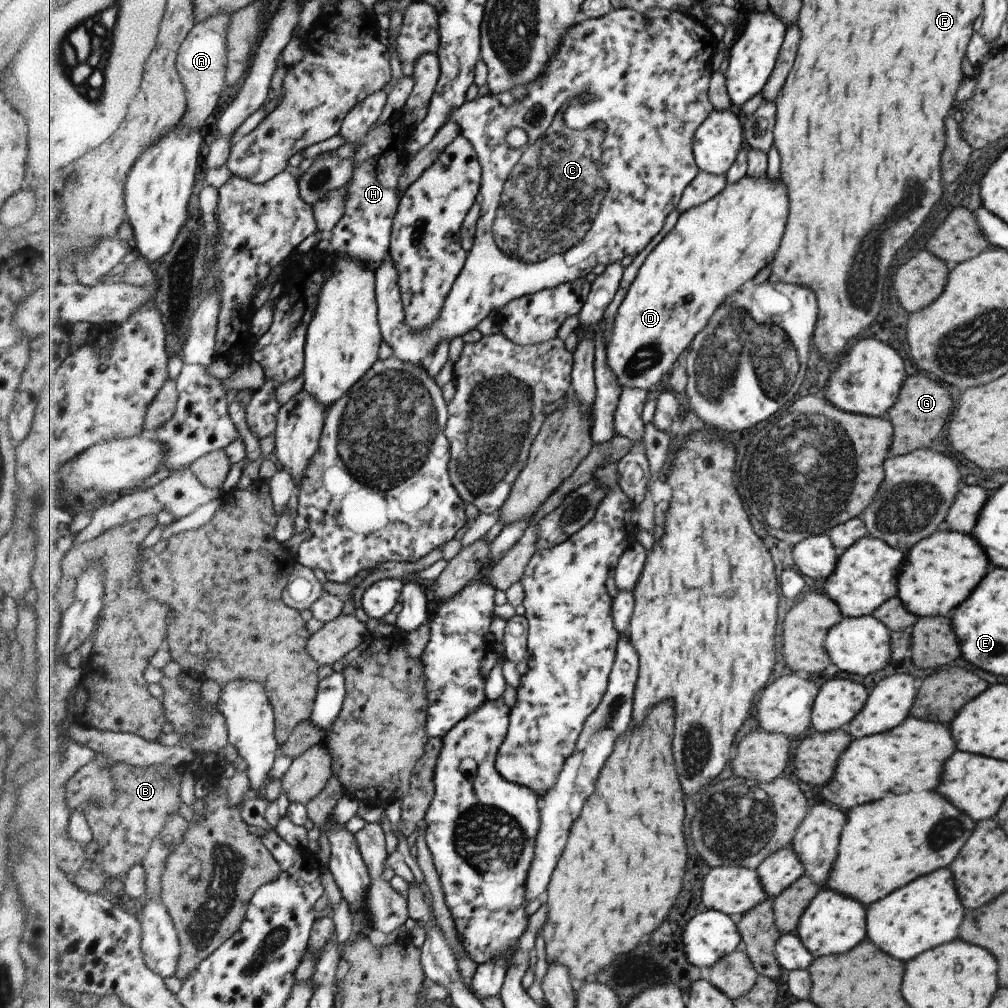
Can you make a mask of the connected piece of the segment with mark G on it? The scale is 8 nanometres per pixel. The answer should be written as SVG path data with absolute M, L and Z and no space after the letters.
M919 372L906 375L901 383L899 394L896 396L895 404L892 404L885 414L893 429L888 456L899 456L915 449L927 448L931 440L945 426L949 414L951 414L951 398L941 384L931 382Z

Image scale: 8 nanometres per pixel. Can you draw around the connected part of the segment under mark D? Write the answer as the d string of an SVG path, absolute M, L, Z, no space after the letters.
M751 175L744 176L739 182L727 183L727 186L715 198L709 200L701 206L692 208L681 214L677 220L676 225L662 238L662 241L646 256L644 263L640 267L638 274L627 291L620 307L615 316L613 323L613 336L607 346L608 363L615 374L619 377L620 385L623 387L633 387L638 389L645 389L648 391L657 391L660 388L663 376L667 372L671 373L673 368L678 364L677 358L681 356L681 352L685 352L690 348L695 340L695 337L703 332L703 329L714 318L714 314L723 303L727 302L729 298L738 292L745 284L749 284L763 268L770 266L775 260L777 251L781 246L783 234L785 234L785 224L789 218L789 196L787 196L787 186L781 178L775 180L764 177L754 177Z

